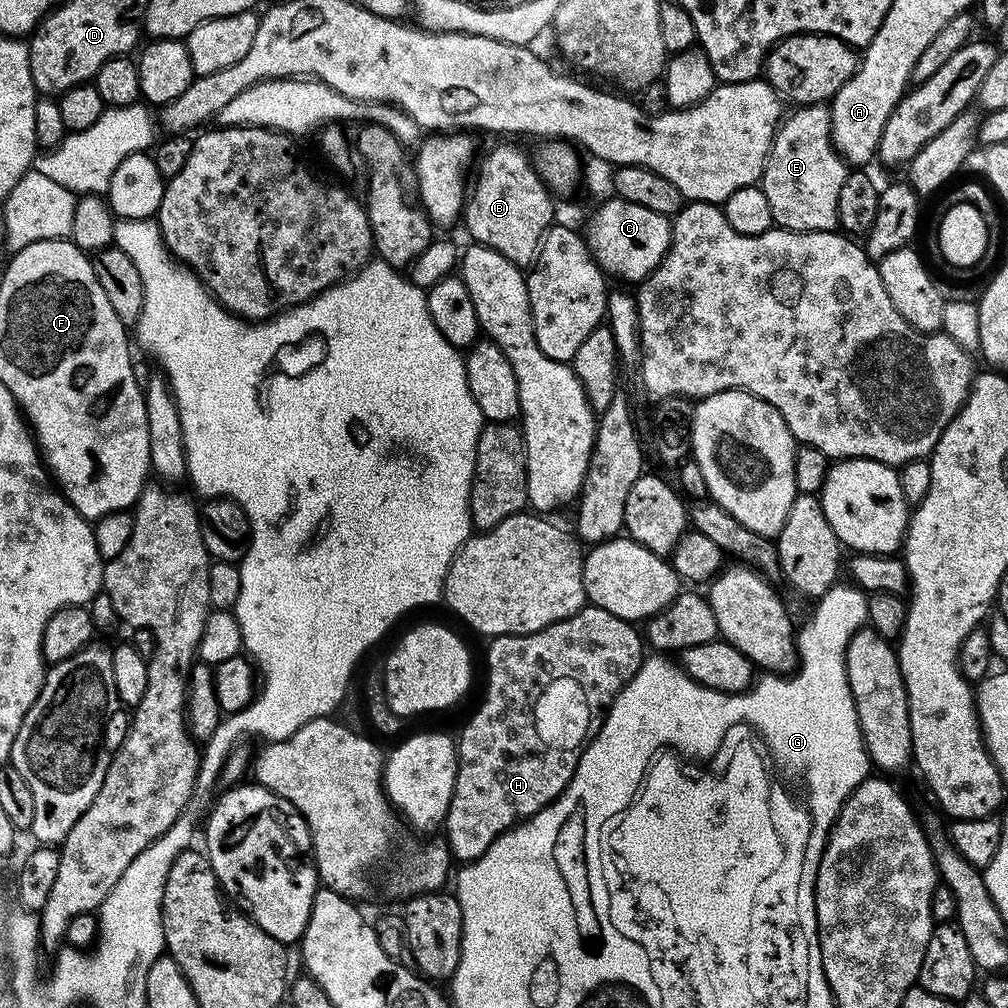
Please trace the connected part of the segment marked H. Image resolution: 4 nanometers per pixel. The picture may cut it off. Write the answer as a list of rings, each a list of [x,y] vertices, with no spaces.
[[[585,606],[570,618],[554,622],[537,632],[531,632],[525,636],[497,636],[489,643],[492,645],[488,648],[488,689],[484,692],[484,701],[481,702],[480,709],[465,722],[464,729],[460,732],[460,740],[458,736],[456,781],[450,798],[450,806],[447,814],[444,815],[442,825],[443,831],[448,831],[448,837],[446,837],[448,850],[457,861],[471,862],[477,860],[503,832],[508,832],[511,828],[522,823],[523,820],[528,820],[534,814],[538,814],[538,810],[542,810],[547,804],[553,804],[564,793],[566,786],[574,778],[576,767],[580,761],[580,754],[586,741],[603,724],[608,709],[616,701],[616,695],[630,683],[636,676],[636,672],[644,664],[646,644],[641,633],[637,629],[636,633],[632,628],[635,627],[629,621],[610,614],[610,610]]]

